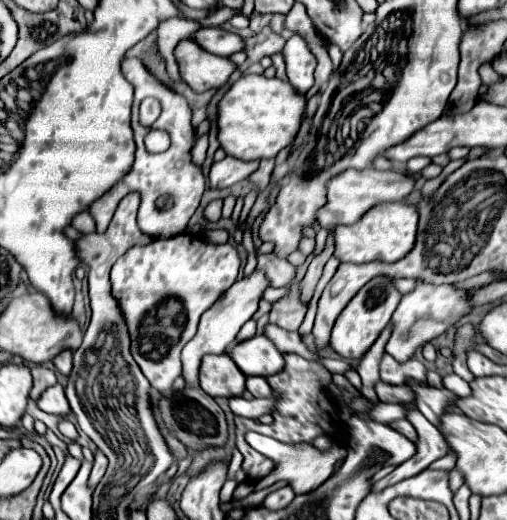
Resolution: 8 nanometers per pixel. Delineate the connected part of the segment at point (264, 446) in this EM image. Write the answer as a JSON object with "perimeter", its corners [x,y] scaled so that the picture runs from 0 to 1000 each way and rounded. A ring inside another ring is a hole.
{"perimeter":[[[487,831],[487,835],[483,835],[483,846],[487,846],[487,854],[491,854],[495,862],[503,862],[503,865],[515,869],[515,873],[523,873],[527,881],[535,881],[535,885],[546,892],[535,912],[503,931],[503,942],[531,938],[531,935],[538,935],[538,931],[550,927],[550,923],[566,923],[582,950],[617,946],[621,938],[629,938],[629,935],[653,915],[661,888],[665,888],[665,885],[677,885],[677,881],[684,877],[684,862],[680,862],[677,854],[657,858],[649,869],[629,869],[629,865],[621,865],[613,854],[566,858],[566,854],[554,854],[554,850],[538,846],[538,842],[527,842],[527,838],[503,835],[503,831]],[[570,915],[574,915],[574,919],[570,919]]]}

